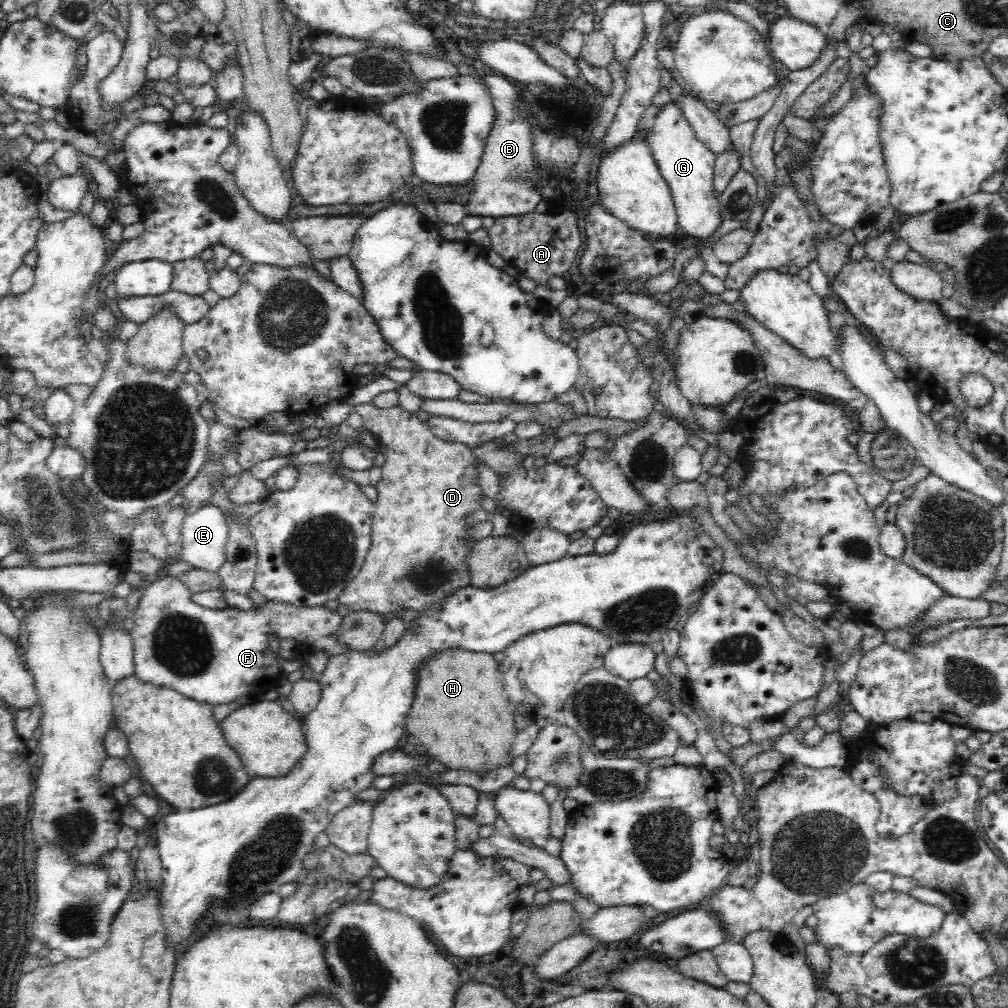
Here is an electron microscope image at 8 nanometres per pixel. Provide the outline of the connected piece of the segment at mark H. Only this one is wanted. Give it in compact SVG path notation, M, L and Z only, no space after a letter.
M448 648L434 652L416 665L416 684L408 714L404 716L407 738L425 747L430 757L440 761L450 770L470 769L488 774L501 764L510 764L505 754L518 733L515 721L506 704L501 681L496 676L498 662L488 653L478 653L462 648Z

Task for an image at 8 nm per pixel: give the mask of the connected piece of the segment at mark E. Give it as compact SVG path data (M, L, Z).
M212 503L200 506L191 514L185 514L179 528L179 548L182 561L190 562L194 569L216 571L225 561L227 526L224 512Z

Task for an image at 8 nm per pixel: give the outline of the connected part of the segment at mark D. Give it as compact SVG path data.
M358 401L353 405L353 409L360 414L363 418L364 428L370 431L380 443L381 454L384 455L384 464L381 466L380 480L375 484L376 488L376 500L373 503L373 519L371 526L371 539L368 552L365 554L362 566L359 570L359 575L349 582L344 592L340 594L338 601L342 605L346 605L350 610L354 611L366 611L375 613L380 616L385 613L393 613L400 610L414 610L414 611L426 611L431 607L437 606L442 603L447 597L453 596L453 593L458 590L469 588L472 585L470 574L468 570L468 554L472 552L474 544L477 543L476 537L470 535L470 530L474 528L475 524L468 522L468 518L472 514L482 510L482 500L484 500L484 490L480 485L480 466L482 466L482 460L480 457L476 457L472 447L466 446L462 443L449 443L448 441L440 440L431 433L429 426L421 421L418 414L409 413L402 407L396 406L396 408L380 408L372 402Z

